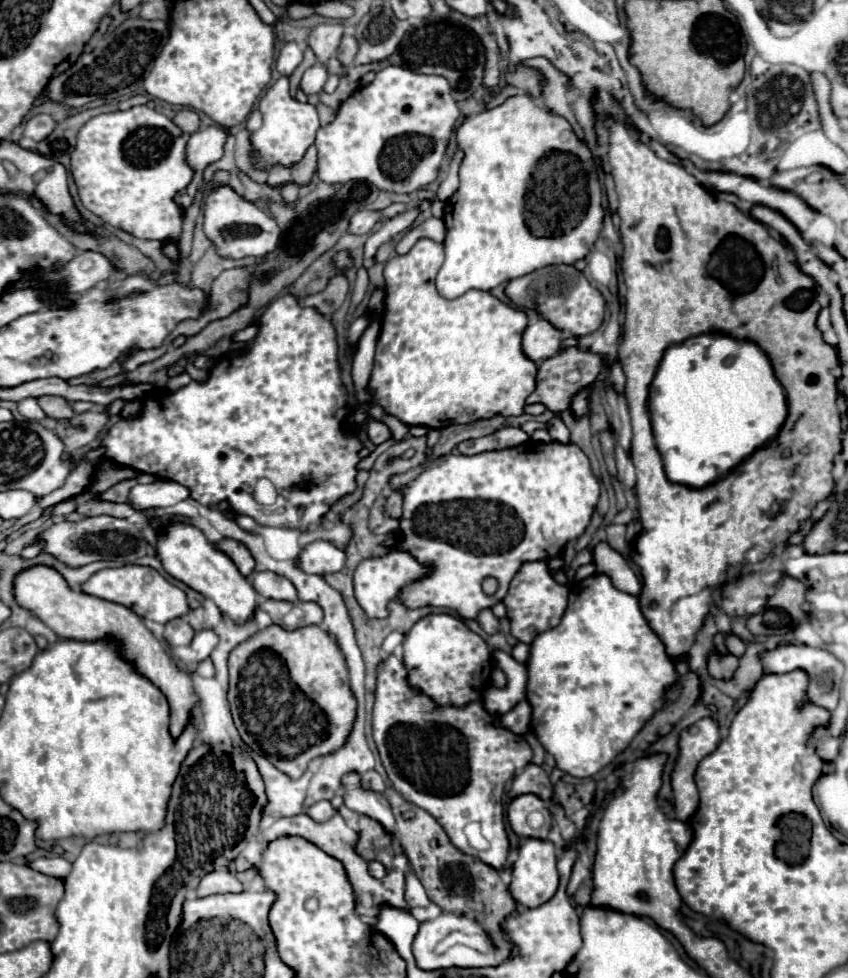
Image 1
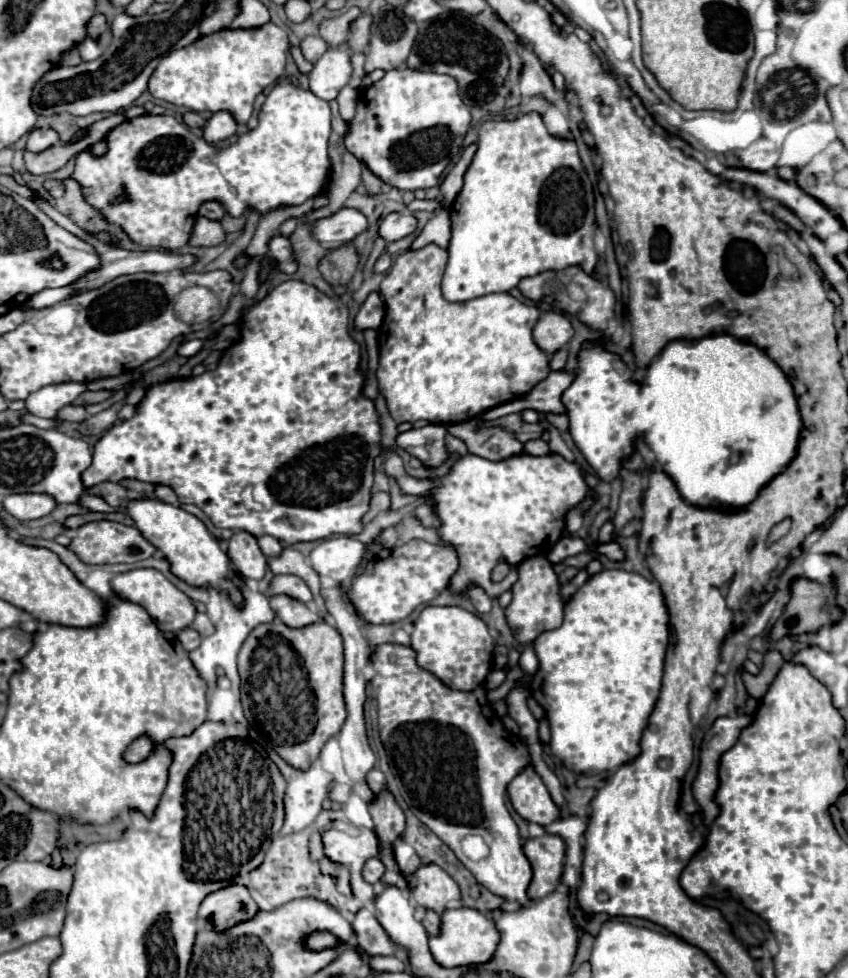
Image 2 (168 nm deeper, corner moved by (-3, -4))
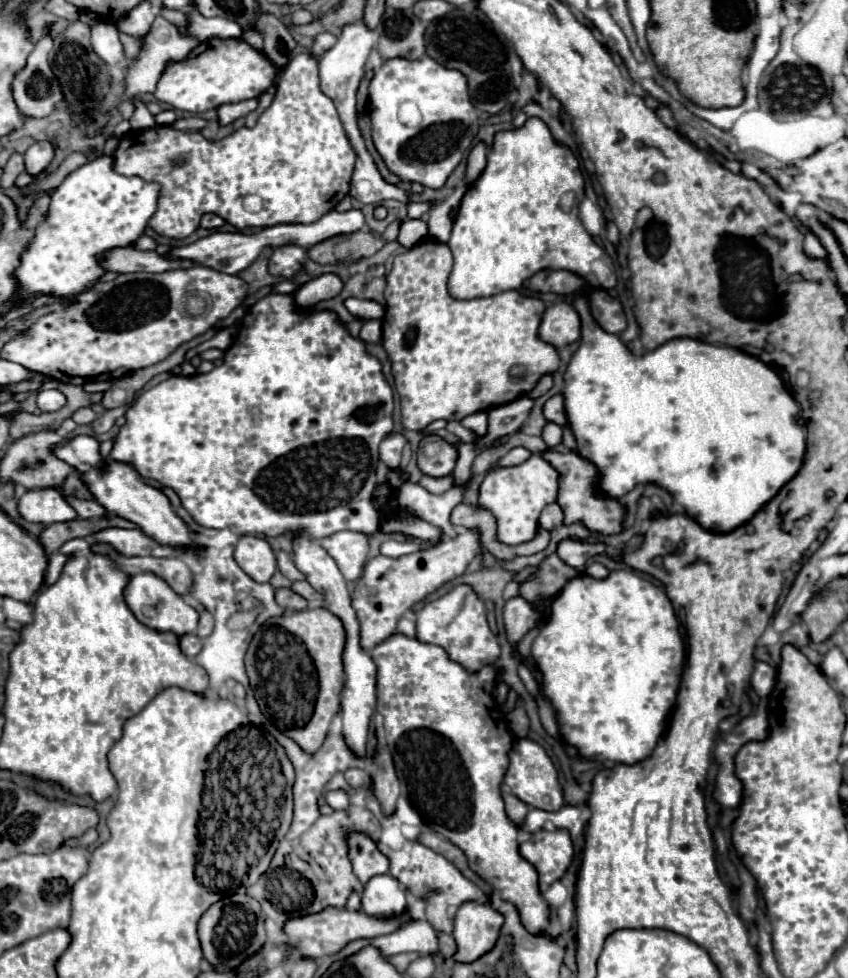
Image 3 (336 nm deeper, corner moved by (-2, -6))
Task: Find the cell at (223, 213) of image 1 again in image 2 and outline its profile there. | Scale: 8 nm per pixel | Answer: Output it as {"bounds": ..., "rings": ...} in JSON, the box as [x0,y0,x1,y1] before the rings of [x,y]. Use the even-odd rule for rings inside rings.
{"bounds":[268,234,296,272],"rings":[[[274,234],[268,242],[268,250],[270,250],[270,256],[276,258],[280,270],[284,270],[284,272],[296,270],[296,264],[294,264],[294,258],[292,258],[292,244],[286,236]]]}

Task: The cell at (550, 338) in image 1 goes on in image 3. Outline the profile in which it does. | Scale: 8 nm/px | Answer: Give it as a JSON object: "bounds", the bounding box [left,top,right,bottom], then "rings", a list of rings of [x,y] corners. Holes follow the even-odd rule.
{"bounds":[539,302,579,348],"rings":[[[557,302],[543,314],[539,338],[557,348],[567,346],[579,338],[579,314],[569,302]]]}

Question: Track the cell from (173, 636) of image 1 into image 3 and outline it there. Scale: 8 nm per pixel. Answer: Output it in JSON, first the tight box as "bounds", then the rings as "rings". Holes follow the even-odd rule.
{"bounds":[179,634,203,658],"rings":[[[185,634],[179,638],[179,648],[183,650],[183,654],[187,654],[187,658],[195,658],[195,654],[199,654],[201,646],[203,646],[203,642],[195,634]]]}

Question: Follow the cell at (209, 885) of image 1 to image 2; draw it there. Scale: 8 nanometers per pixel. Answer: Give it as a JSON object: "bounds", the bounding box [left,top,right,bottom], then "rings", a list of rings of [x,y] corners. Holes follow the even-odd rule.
{"bounds":[200,884,258,930],"rings":[[[230,884],[228,888],[220,888],[208,894],[200,904],[200,916],[212,918],[216,930],[224,930],[242,920],[248,920],[256,914],[258,906],[252,900],[246,886]]]}

